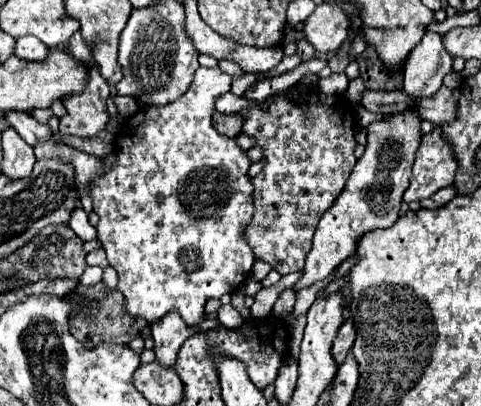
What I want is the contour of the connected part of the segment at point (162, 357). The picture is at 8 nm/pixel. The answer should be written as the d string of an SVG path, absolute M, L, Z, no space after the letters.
M168 314L158 322L158 326L152 326L152 338L154 338L154 348L152 352L156 354L156 362L162 368L172 368L176 362L176 354L186 338L190 338L196 332L206 332L215 328L219 324L218 320L206 319L202 324L188 328L178 314Z

